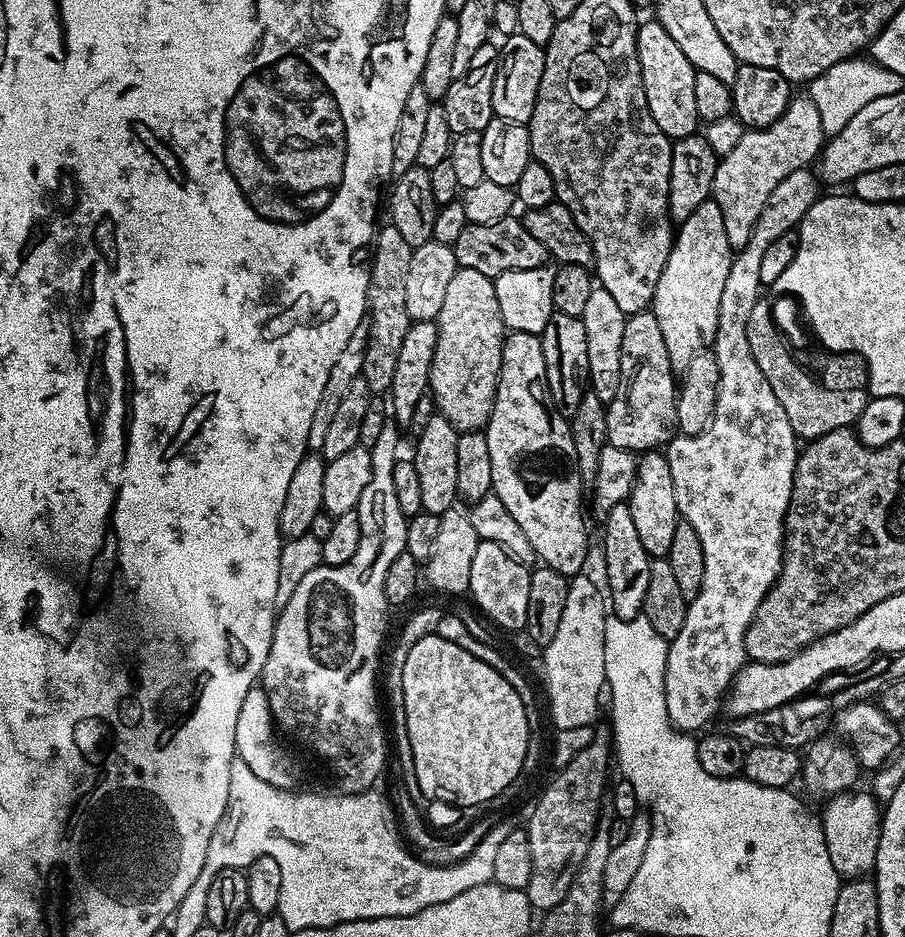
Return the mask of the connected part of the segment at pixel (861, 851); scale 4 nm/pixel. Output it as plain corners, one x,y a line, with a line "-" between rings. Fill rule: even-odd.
845,790
833,795
824,808
822,827
834,870
844,878
860,878
876,867
882,808
875,795
867,791
-
877,804
877,805
876,805

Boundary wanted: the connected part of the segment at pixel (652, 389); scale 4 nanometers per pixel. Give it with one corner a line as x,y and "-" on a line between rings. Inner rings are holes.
650,310
631,313
625,319
622,330
622,378
618,382
618,394
614,394
614,398
606,405
608,443
637,454
651,452
667,445
678,432
677,391
678,376
670,362
670,354
666,354
666,338
662,338
662,328
658,324
657,316

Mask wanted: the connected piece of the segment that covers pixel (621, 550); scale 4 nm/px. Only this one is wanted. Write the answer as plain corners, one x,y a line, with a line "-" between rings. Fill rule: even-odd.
627,503
609,508
604,518
604,572
608,575
606,596
610,601
610,612
623,620
632,620
643,613
653,557
649,556
646,546
642,546
638,538

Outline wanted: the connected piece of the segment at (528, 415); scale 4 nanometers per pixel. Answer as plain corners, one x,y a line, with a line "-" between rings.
508,332
505,335
500,377
496,383
496,397
492,403
492,413
486,425
486,435
490,442
490,470
492,471
492,492
494,495
504,503
506,510
510,510
510,514
514,514
514,522
518,522
518,526
522,526
526,538
530,538
530,546
547,567
558,570
563,576
569,578
581,575
585,571
584,559
588,556
588,528
584,525
584,487
586,484
581,477
580,468
576,465
576,443
572,437
572,425
569,417
563,416
557,410
556,403
552,401
552,391
548,389
546,358
542,358
542,342
539,336
525,332

